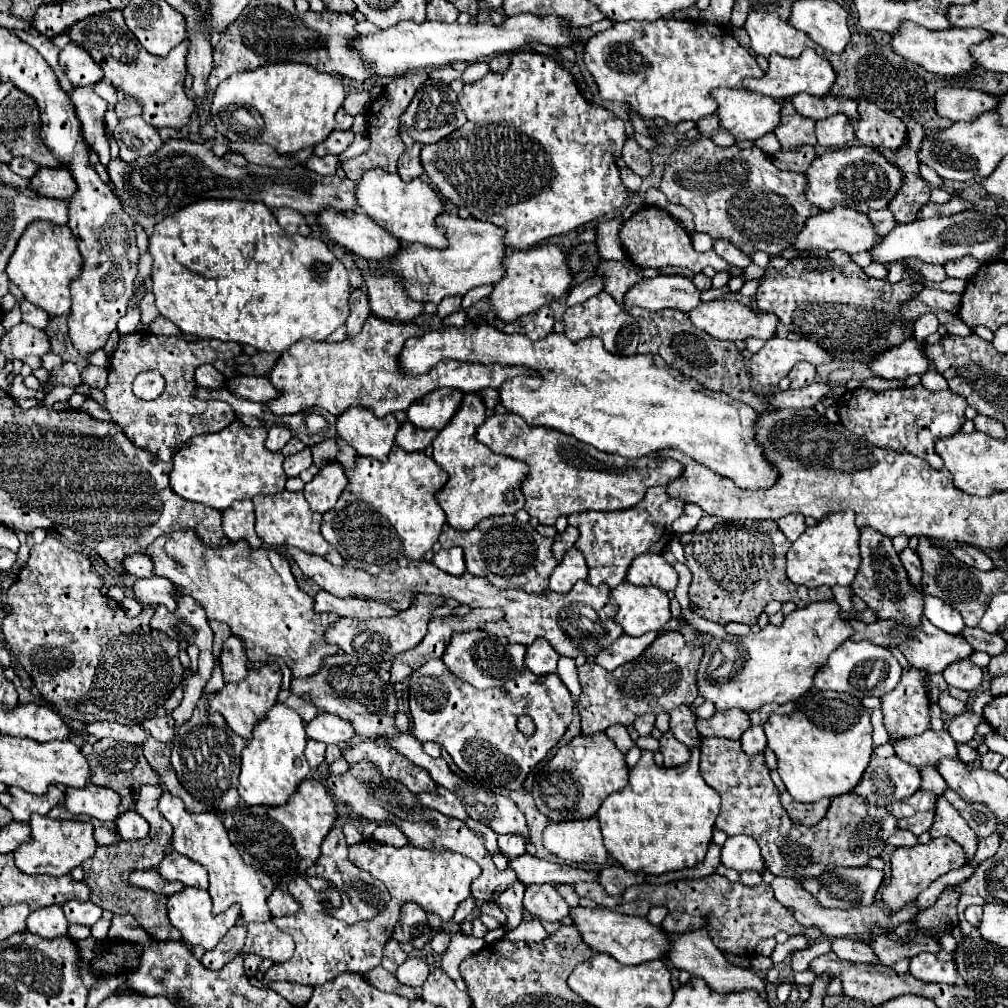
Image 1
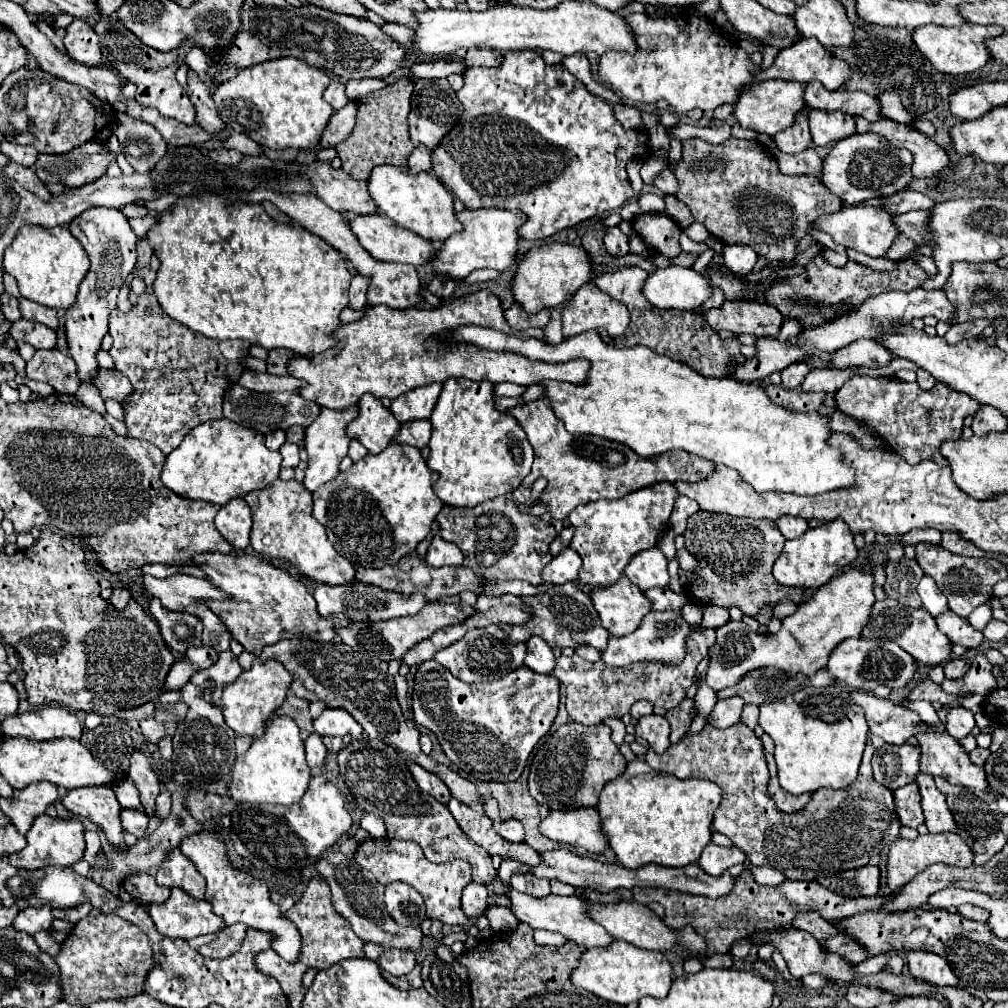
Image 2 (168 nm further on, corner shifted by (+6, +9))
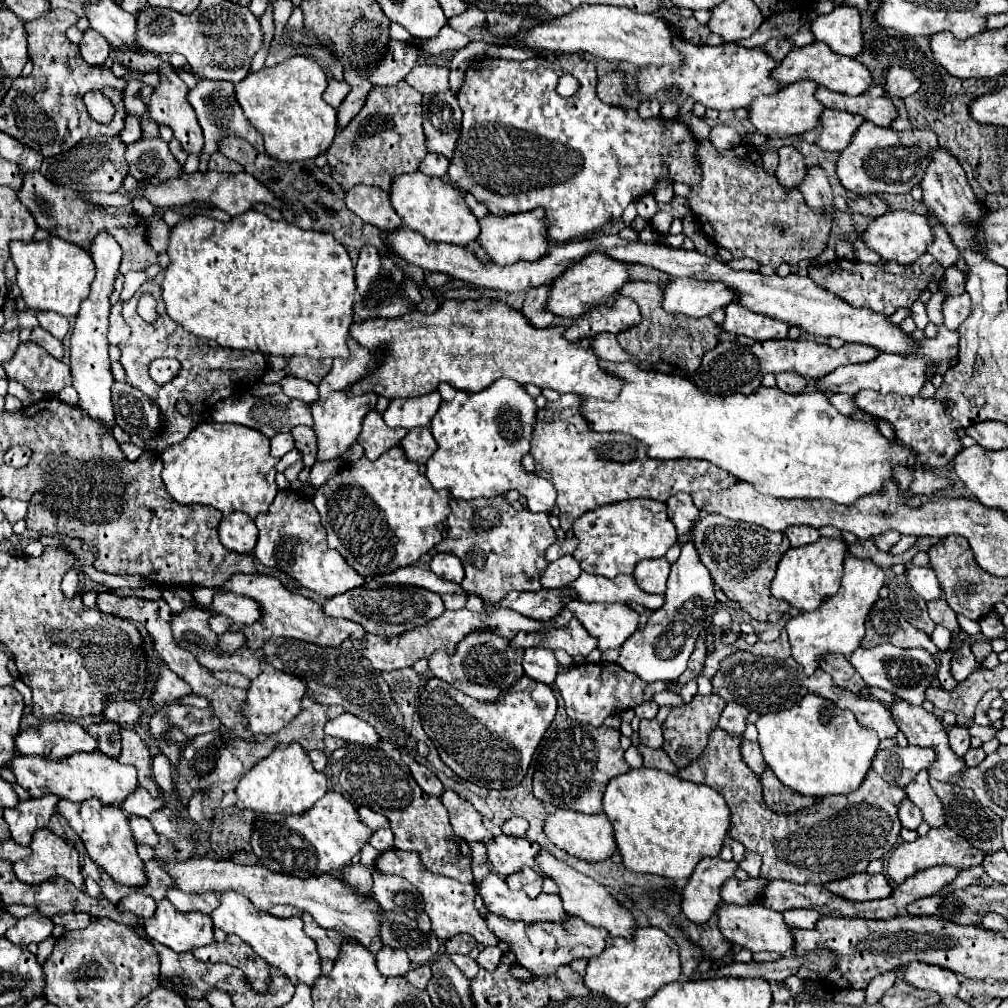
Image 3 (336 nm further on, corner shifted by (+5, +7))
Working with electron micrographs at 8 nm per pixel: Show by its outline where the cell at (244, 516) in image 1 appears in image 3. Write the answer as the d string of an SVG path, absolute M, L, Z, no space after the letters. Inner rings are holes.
M227 515L219 525L221 545L235 553L251 553L257 543L257 527L249 515Z

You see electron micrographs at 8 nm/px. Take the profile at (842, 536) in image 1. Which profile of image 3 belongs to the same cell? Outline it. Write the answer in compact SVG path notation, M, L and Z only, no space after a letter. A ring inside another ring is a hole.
M819 537L819 541L809 543L807 547L791 547L783 559L779 561L777 575L771 583L771 595L787 601L791 607L799 611L815 611L839 591L843 577L843 559L845 559L845 543L833 537Z

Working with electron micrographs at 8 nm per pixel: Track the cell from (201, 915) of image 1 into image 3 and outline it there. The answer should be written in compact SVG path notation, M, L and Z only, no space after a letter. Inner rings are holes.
M167 899L157 903L155 915L143 921L143 929L151 941L161 943L175 953L193 951L195 947L213 941L213 921L209 915L179 913Z

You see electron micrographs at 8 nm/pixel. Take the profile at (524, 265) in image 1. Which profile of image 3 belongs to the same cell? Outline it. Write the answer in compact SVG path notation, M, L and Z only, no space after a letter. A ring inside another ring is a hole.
M593 253L593 255L587 255L585 259L581 259L579 263L575 263L571 269L567 269L567 273L563 273L559 279L555 279L551 283L553 291L551 291L551 299L549 299L547 307L549 307L549 311L553 311L559 317L581 317L597 305L613 307L615 295L629 281L631 281L629 269L625 263L613 259L605 253Z

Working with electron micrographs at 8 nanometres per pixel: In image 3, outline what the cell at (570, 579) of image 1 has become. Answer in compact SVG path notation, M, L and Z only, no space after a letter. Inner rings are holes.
M565 555L553 563L549 563L549 567L543 571L541 575L541 585L545 589L561 589L567 587L569 583L573 583L581 573L579 561L575 561L575 557Z

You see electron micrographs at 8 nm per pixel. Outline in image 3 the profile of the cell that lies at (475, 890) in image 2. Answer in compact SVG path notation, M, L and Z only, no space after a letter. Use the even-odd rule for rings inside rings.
M487 915L487 927L509 945L515 953L515 961L535 975L551 977L561 965L569 965L573 959L593 959L599 957L605 949L609 933L601 927L593 927L575 915L567 915L563 923L519 923L509 921L499 915Z

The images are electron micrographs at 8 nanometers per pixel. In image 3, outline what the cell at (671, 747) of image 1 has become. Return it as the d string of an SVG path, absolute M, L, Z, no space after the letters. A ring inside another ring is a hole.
M657 719L641 721L641 725L639 725L639 737L641 737L643 745L659 749L663 745L663 739L661 739L663 733L661 733L661 725L657 723Z

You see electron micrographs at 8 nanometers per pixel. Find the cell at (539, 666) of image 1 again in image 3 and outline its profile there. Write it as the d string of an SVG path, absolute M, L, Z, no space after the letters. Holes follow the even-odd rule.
M543 647L525 649L523 669L525 669L525 675L531 677L533 681L553 685L555 675L557 675L557 667L559 667L559 663L557 663L551 649L543 649Z

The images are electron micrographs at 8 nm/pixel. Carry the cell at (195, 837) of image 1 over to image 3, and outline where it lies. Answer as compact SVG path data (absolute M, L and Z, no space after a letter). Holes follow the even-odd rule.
M227 891L227 895L221 895L219 907L211 913L213 925L225 933L239 935L245 943L253 947L253 951L263 957L271 967L277 967L293 985L305 983L309 987L315 985L315 981L321 977L321 959L317 953L315 941L311 941L303 931L303 921L299 917L291 919L277 919L269 913L255 911L253 903L239 895Z

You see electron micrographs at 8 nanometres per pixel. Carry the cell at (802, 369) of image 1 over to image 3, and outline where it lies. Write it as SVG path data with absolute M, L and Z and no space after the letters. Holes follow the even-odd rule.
M779 373L775 375L777 379L777 387L785 393L791 393L791 395L799 395L805 391L807 387L807 379L803 379L801 375L791 375L791 373Z

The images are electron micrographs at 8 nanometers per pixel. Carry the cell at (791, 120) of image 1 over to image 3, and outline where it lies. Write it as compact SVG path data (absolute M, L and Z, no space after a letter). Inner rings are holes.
M791 145L781 147L777 153L779 153L779 165L775 169L777 181L785 187L787 193L793 191L793 189L799 189L799 185L805 179L805 173L807 173L801 153Z

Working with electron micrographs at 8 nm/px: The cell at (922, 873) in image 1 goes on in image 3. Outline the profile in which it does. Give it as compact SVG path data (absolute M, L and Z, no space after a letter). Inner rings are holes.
M943 825L937 829L931 829L925 837L919 837L913 843L901 843L893 855L889 857L887 863L887 873L895 883L903 883L907 877L915 875L917 871L923 871L927 867L935 867L935 865L955 865L959 869L967 869L973 865L981 865L981 861L985 859L985 853L975 849L973 845L969 845L967 839L963 839L961 835L957 835L951 827Z

